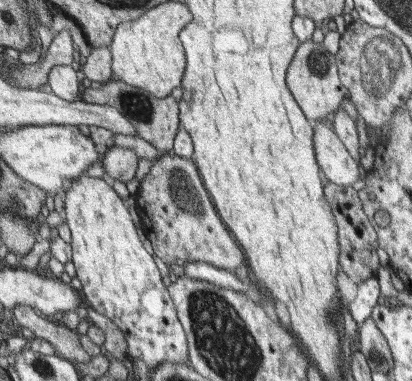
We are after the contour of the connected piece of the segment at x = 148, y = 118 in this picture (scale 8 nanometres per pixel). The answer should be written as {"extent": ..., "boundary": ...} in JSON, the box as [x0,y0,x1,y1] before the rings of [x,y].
{"extent":[80,79,181,150],"boundary":[[[118,79],[106,81],[100,89],[94,89],[91,86],[90,89],[84,89],[80,94],[80,99],[84,102],[116,108],[134,125],[136,136],[145,139],[159,150],[172,149],[174,138],[177,138],[178,131],[181,129],[180,103],[174,96],[169,95],[160,99],[146,90],[131,86]]]}

